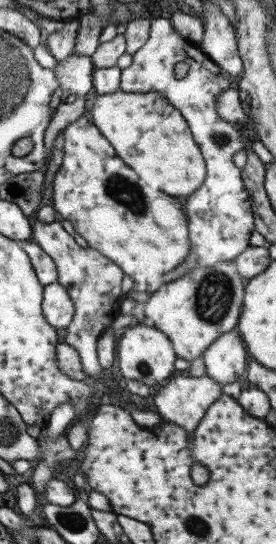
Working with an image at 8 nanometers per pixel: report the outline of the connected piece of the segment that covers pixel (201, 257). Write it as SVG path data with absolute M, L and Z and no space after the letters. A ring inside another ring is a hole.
M155 18L149 21L149 35L144 46L132 54L132 64L128 68L120 69L120 91L134 92L134 94L158 92L158 94L166 97L166 100L180 112L205 162L205 178L202 186L198 190L194 190L192 196L186 197L181 205L187 222L189 253L186 259L172 269L172 274L166 274L168 276L166 280L179 277L198 265L208 266L235 259L249 246L248 237L252 230L255 230L250 201L241 180L241 168L232 163L232 156L238 150L245 148L244 134L236 126L220 120L216 110L214 110L217 95L232 88L233 84L233 80L224 74L218 66L210 62L197 43L176 34L170 21L166 18ZM178 62L184 62L188 65L186 76L180 78L180 80L176 80L173 76L173 66Z

